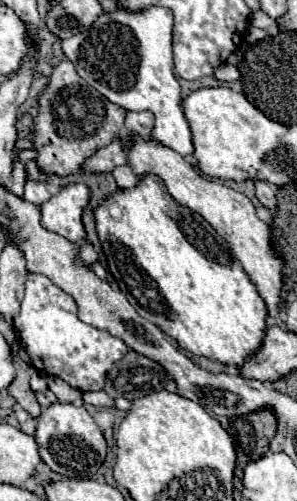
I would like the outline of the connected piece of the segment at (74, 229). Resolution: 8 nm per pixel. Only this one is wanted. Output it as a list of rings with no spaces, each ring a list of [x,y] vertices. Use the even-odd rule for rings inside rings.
[[[85,184],[63,186],[45,204],[41,204],[41,224],[71,242],[85,238],[81,224],[83,208],[89,200],[89,188]]]

